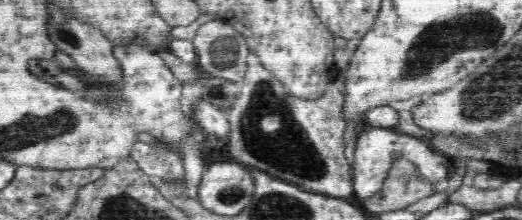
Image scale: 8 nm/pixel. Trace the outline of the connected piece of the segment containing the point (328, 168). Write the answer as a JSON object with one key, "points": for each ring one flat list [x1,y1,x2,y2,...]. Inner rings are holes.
{"points":[[251,54,239,85,240,91,227,113,231,132,229,145,235,161,243,161,305,191,341,198,354,193,354,168,343,154,348,122,344,115,345,97,336,84,329,86,319,101,306,102,285,90]]}

